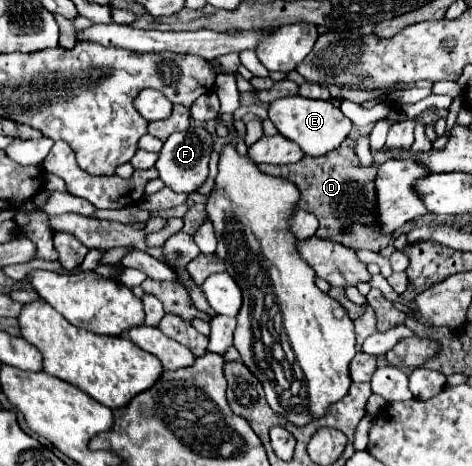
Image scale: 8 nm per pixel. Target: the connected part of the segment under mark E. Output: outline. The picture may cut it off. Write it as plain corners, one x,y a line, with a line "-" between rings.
300,95
282,97
282,99
272,101
268,107
268,117
276,125
280,135
294,141
304,151
304,155
312,155
312,157
324,155
324,153
340,147
340,143
348,137
350,129
354,127
352,121
330,101
306,99

